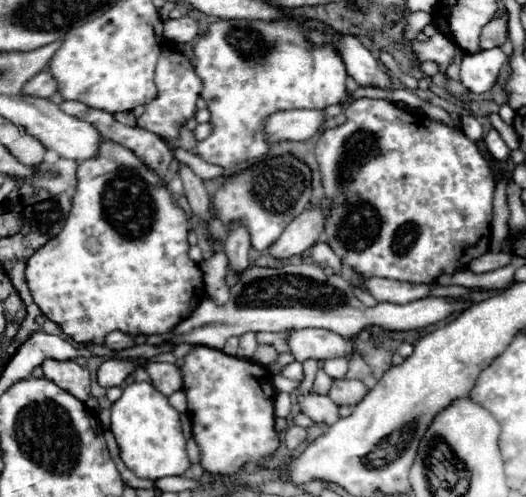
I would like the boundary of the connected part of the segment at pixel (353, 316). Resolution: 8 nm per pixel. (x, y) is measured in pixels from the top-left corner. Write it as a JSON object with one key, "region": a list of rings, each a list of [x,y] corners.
{"region":[[[285,264],[281,268],[261,268],[261,266],[249,266],[245,272],[241,272],[239,282],[231,288],[231,300],[225,306],[217,306],[209,298],[205,298],[193,314],[183,320],[175,330],[173,330],[173,342],[189,342],[189,344],[203,344],[209,348],[221,350],[227,338],[231,336],[241,336],[245,332],[289,332],[289,330],[299,330],[299,328],[325,328],[331,332],[337,332],[341,336],[357,336],[365,326],[375,324],[385,330],[417,330],[417,328],[427,328],[433,324],[441,324],[449,314],[463,310],[465,304],[451,302],[449,298],[421,298],[413,300],[409,304],[377,304],[375,308],[363,306],[355,296],[353,296],[353,286],[343,280],[339,274],[323,274],[317,264]]]}

